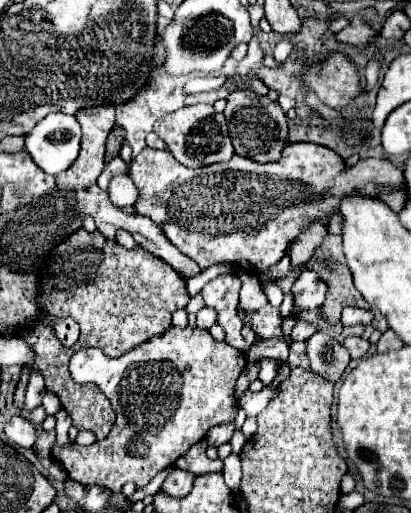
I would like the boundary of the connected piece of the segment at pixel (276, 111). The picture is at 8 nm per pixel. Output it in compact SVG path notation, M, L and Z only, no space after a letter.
M235 90L227 96L227 106L223 114L227 118L229 136L233 140L235 154L251 158L259 164L277 162L281 158L283 146L289 142L287 134L289 130L287 130L287 116L283 114L277 100L259 96L253 90Z

